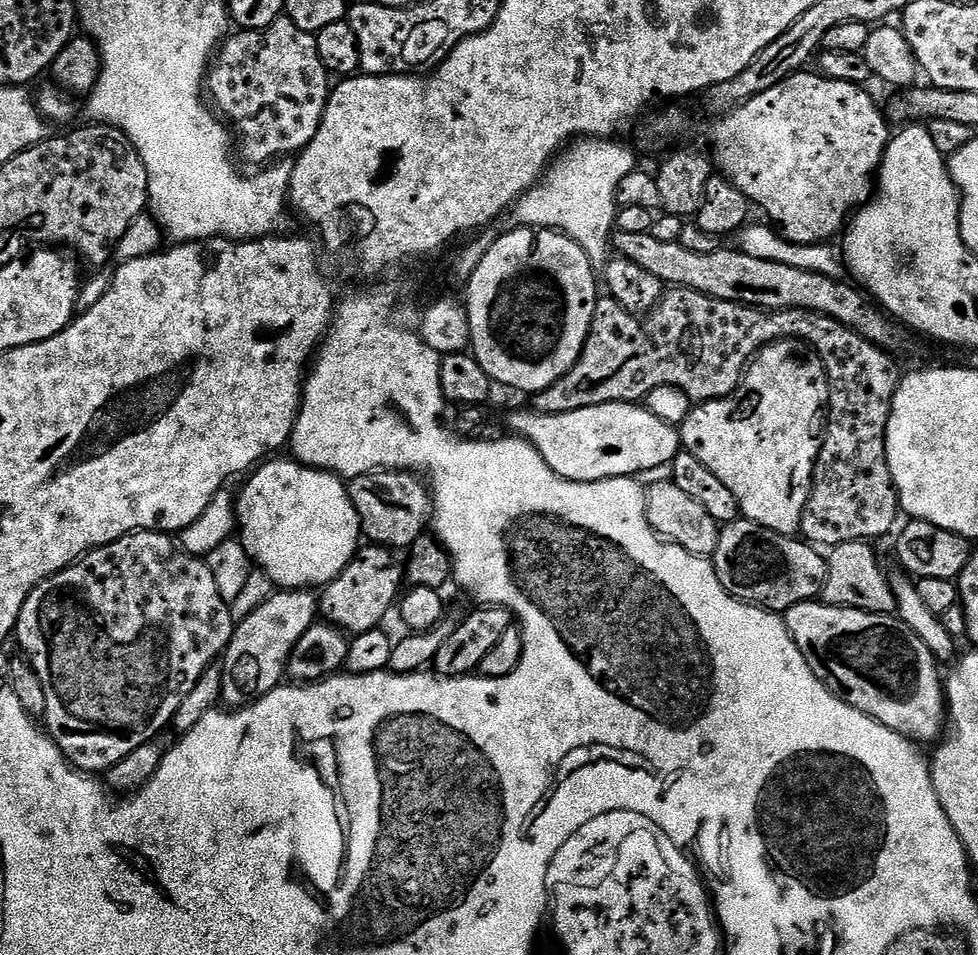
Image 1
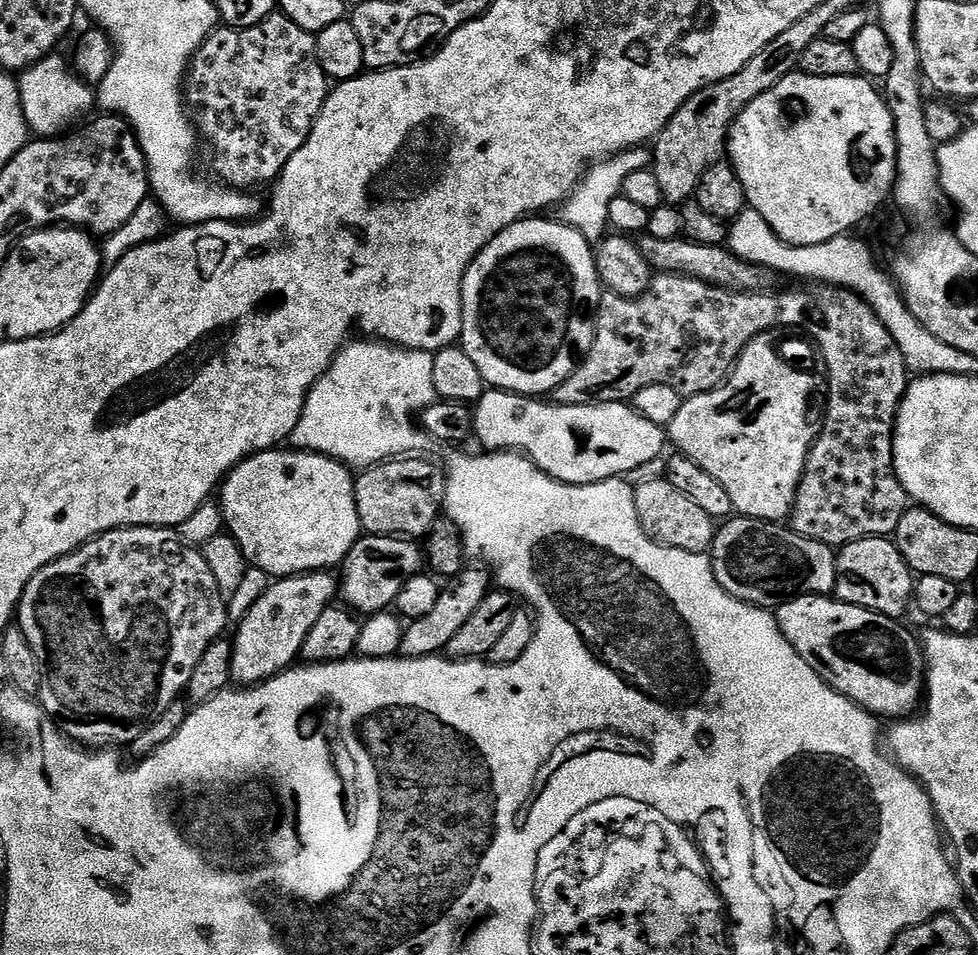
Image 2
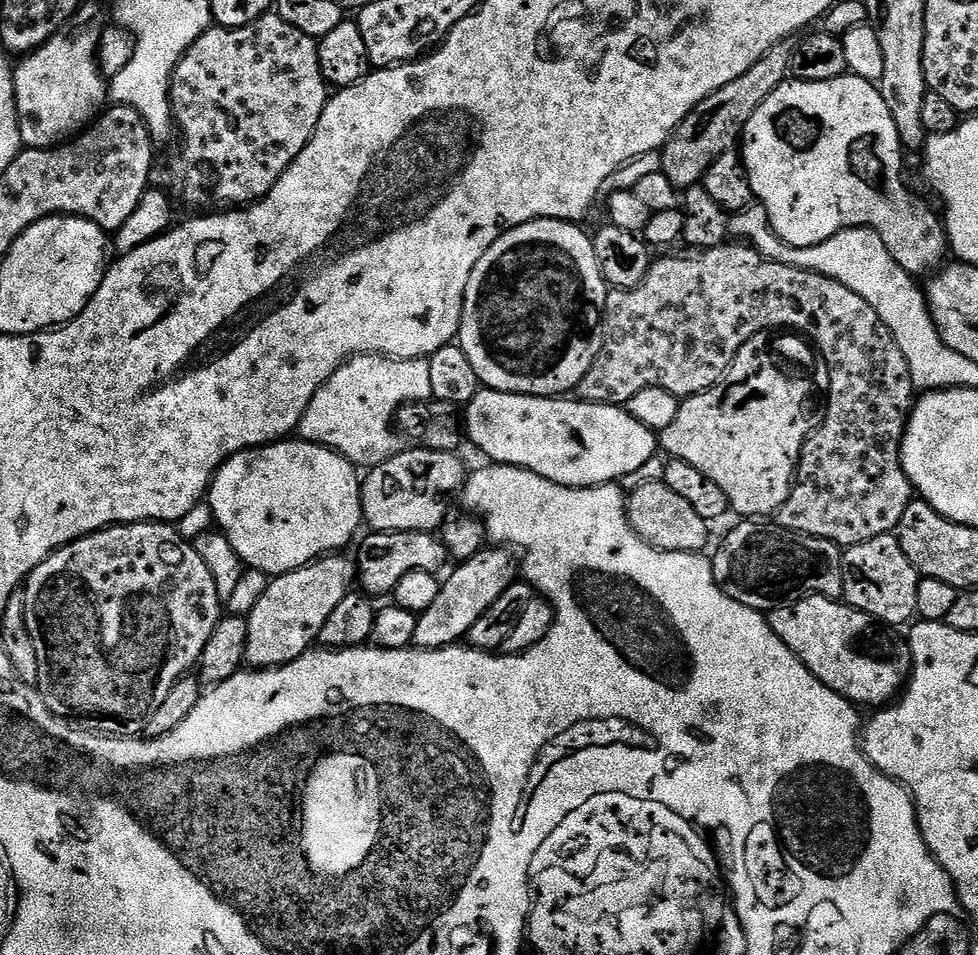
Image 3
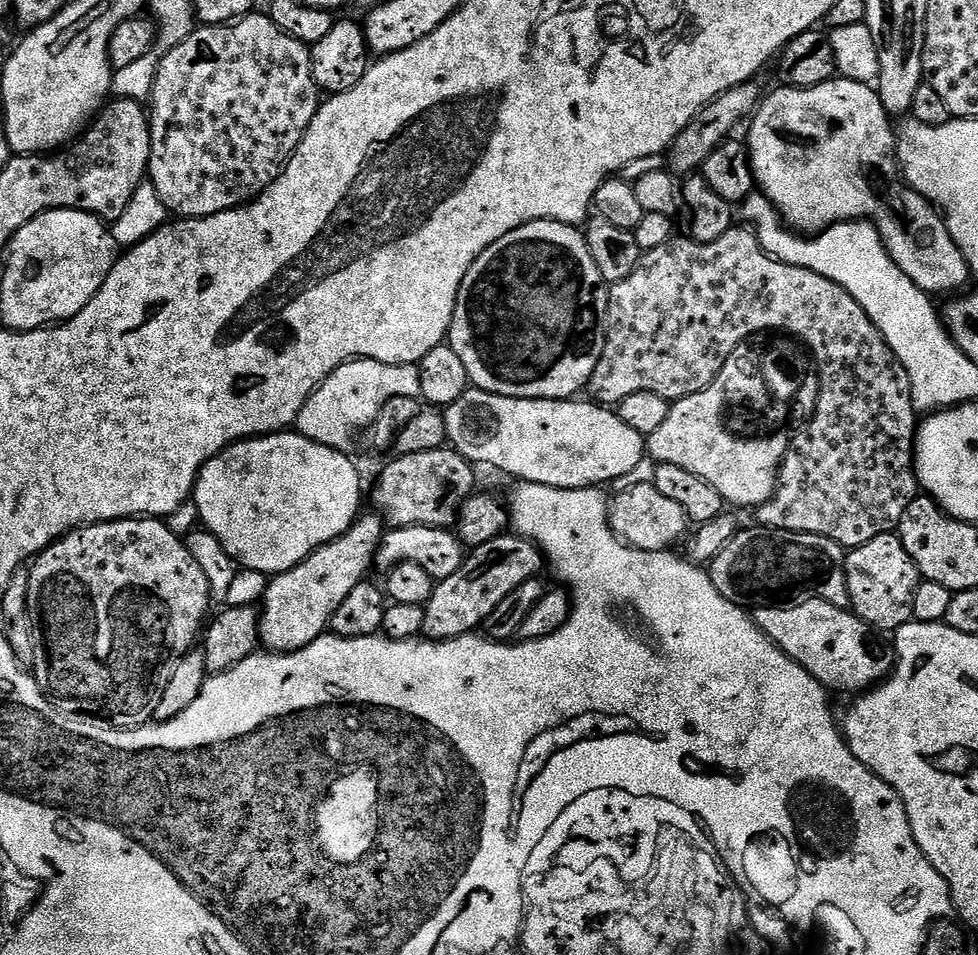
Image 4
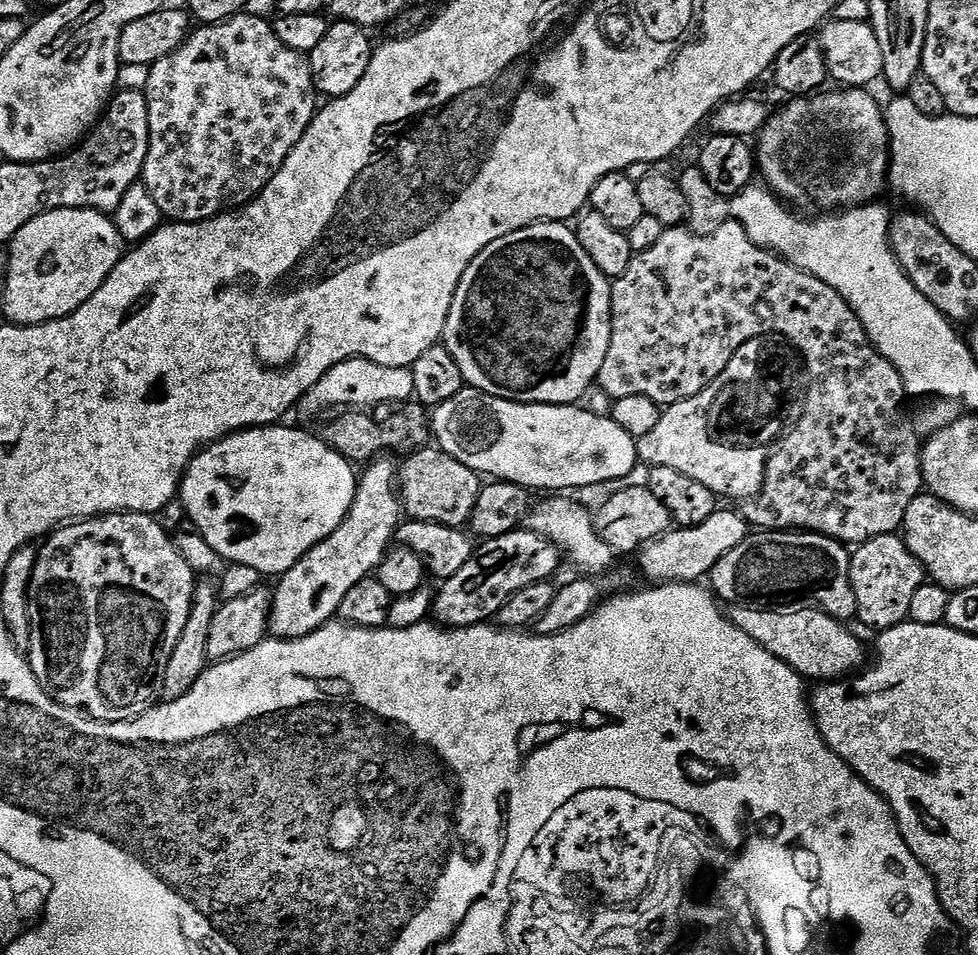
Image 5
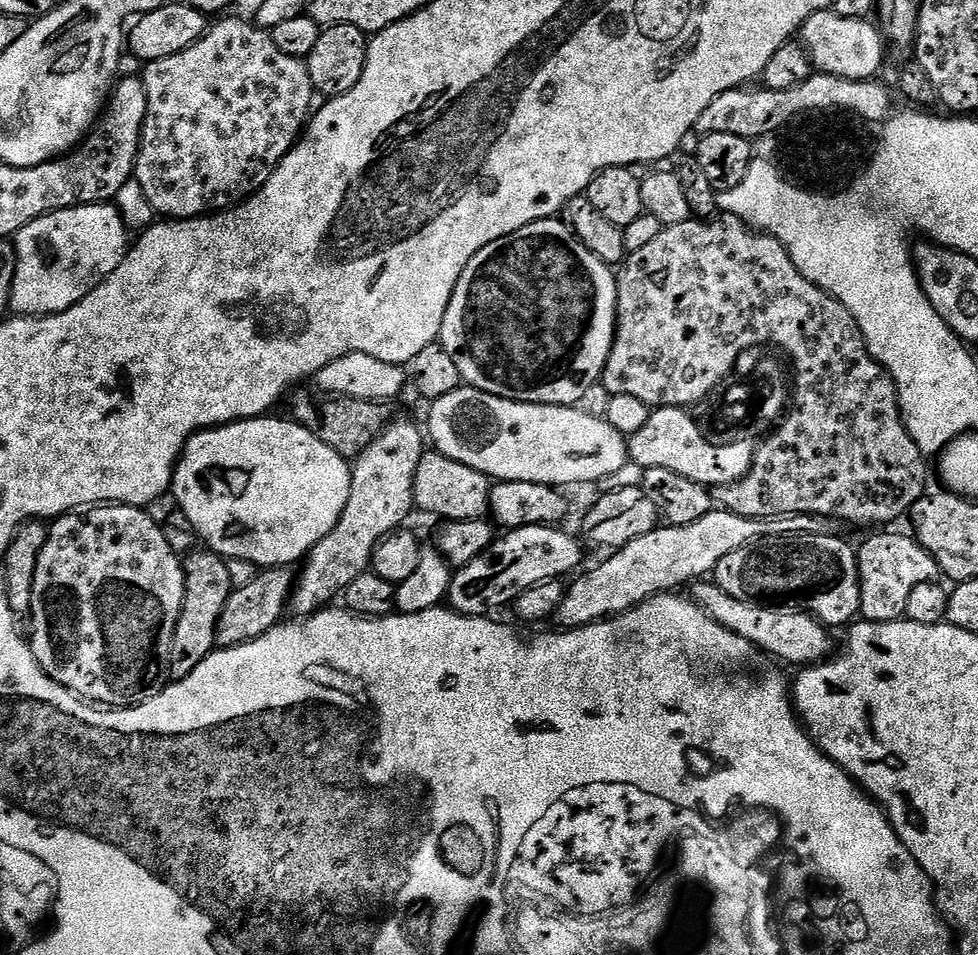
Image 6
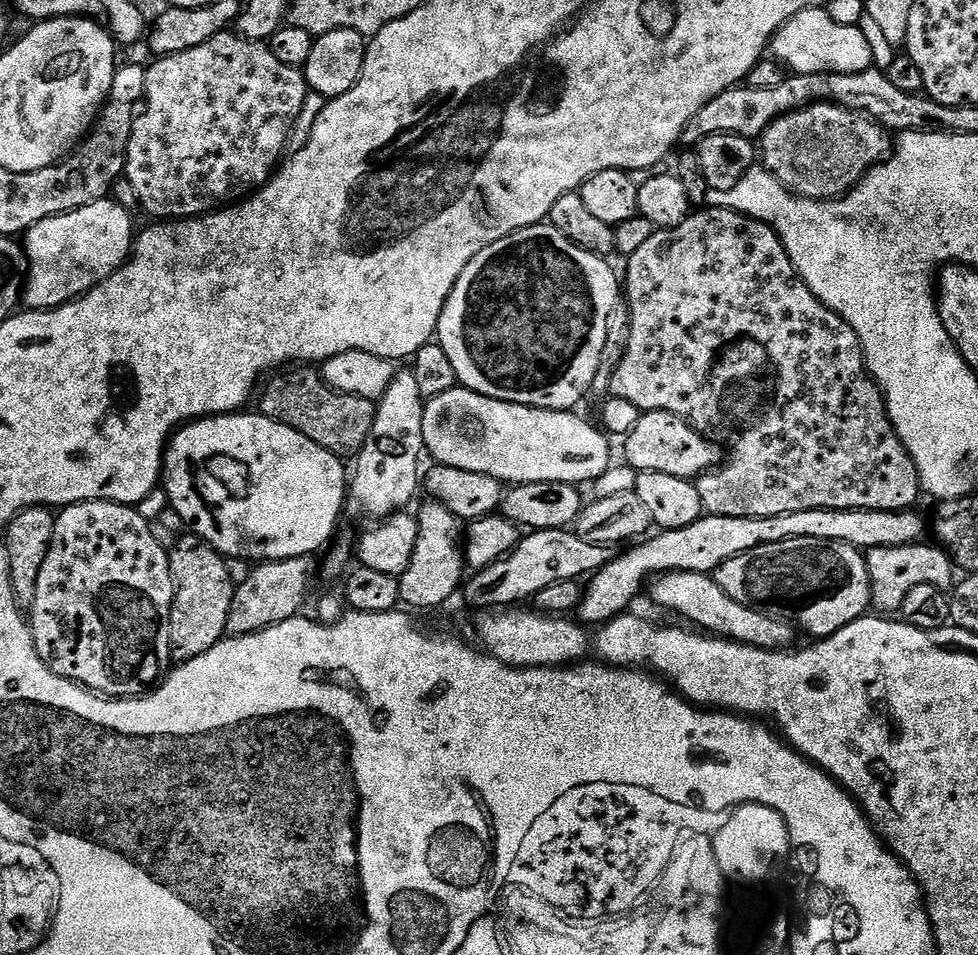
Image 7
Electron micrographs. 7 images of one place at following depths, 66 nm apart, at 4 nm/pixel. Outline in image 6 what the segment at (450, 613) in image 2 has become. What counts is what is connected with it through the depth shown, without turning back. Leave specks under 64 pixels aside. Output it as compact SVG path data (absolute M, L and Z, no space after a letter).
M522 526L505 531L503 535L501 540L500 537L493 539L483 556L471 560L465 568L455 569L446 597L452 611L462 616L496 614L492 612L507 604L509 607L521 594L530 590L530 586L538 586L547 580L560 580L568 575L571 577L584 560L580 540L566 534L560 526Z

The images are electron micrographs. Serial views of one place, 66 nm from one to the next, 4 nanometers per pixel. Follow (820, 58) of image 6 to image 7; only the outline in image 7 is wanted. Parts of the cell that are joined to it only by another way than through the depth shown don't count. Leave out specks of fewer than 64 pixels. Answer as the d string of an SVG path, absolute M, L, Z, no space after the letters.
M807 8L780 27L772 37L770 52L789 73L797 76L823 72L858 74L874 64L872 44L864 30L860 26L838 26L824 8Z

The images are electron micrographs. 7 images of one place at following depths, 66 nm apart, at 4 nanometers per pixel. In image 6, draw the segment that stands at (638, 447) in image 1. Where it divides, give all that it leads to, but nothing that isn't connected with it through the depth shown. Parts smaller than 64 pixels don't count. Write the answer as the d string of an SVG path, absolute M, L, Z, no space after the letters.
M461 386L446 394L446 398L431 401L429 408L432 409L428 412L426 432L431 447L446 458L454 458L454 462L462 462L496 482L517 480L557 486L568 482L600 481L622 469L629 461L626 437L618 434L618 430L599 415L579 412L581 409L576 406L523 404L491 396L477 388Z

